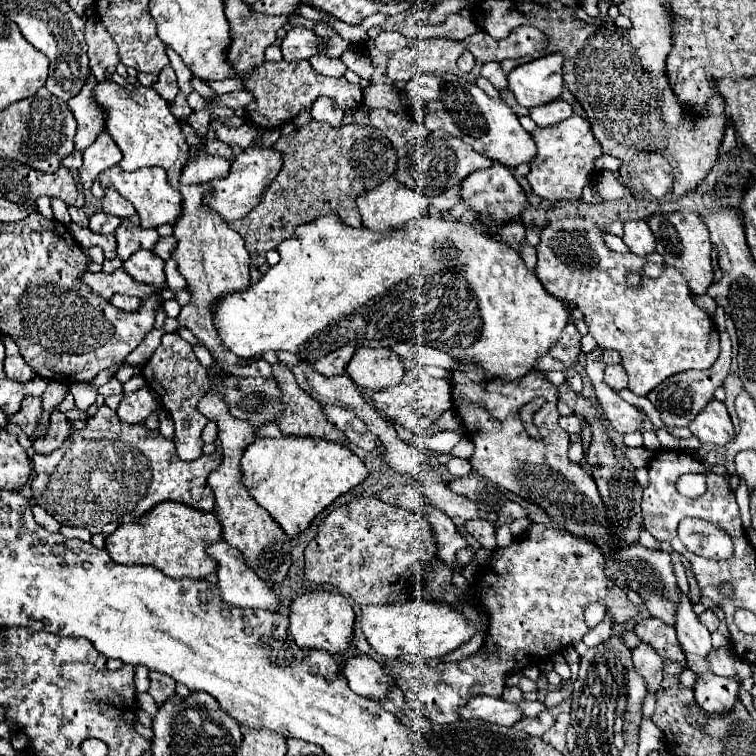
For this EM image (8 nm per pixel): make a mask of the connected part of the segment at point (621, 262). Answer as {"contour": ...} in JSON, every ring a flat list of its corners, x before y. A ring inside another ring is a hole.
{"contour":[[560,216,552,222,548,222,540,230,540,244,536,246,538,252,538,264,536,264,536,276,544,284,544,288,560,298,570,300,576,304,576,308,584,314,584,322,590,330,590,336,596,340,600,348,616,350,622,356,622,366,626,368,630,376,628,388,636,396,646,396,652,388,656,388,660,382,664,382,668,376,684,372,684,370,706,370,710,368,718,358,718,328,708,312,704,312,690,292,690,286,686,278,674,268,666,266,664,274,656,280,648,278,642,268,646,262,664,264,664,258,658,252,652,252,648,256,636,256,632,252,618,254,612,252,604,244,604,232,596,226,594,220,586,216],[638,272,640,284,628,286,628,274]]}

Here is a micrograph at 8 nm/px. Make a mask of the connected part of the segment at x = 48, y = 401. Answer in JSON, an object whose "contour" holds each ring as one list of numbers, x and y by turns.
{"contour":[[51,381,41,397,43,409,46,410,46,412,52,412,52,410,56,410,56,408,58,408,58,404,64,400,66,392,68,392,68,386,66,386,66,384]]}

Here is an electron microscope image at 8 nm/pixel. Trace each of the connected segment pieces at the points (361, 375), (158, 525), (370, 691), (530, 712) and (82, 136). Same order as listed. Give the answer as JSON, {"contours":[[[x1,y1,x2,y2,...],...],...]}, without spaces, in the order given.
{"contours":[[[356,348,348,368,348,376,356,386,378,390,394,386,402,380,402,362,398,354,390,348]],[[162,502,146,512,134,524,122,524,106,538,106,550,118,564,152,564,170,578,206,578,216,572,218,562,206,552,208,546,222,540,222,524,216,510,204,512,180,502]],[[350,656,342,668,350,688,366,698,384,698,390,690,390,678,370,656]],[[522,700,518,706,522,708,524,716,530,716,530,718,532,718,532,716,538,716,540,712,544,712,544,710,546,710,546,704,544,704,544,702,540,702,540,700,536,700,536,702]],[[90,74,90,78,86,80,86,86,80,90,80,94,68,100,68,106,78,122,78,132,74,136,74,144,76,144,76,150,80,150,80,152,84,152,96,140,96,136,104,130,104,112,92,102,92,90,94,90,96,82,98,80]]]}

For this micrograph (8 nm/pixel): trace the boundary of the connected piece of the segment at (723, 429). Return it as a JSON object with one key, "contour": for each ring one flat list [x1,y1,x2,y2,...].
{"contour":[[710,400,702,414,698,414,698,418,694,418,688,428,704,444,724,446,734,438,732,420,726,412,726,406,718,400]]}

